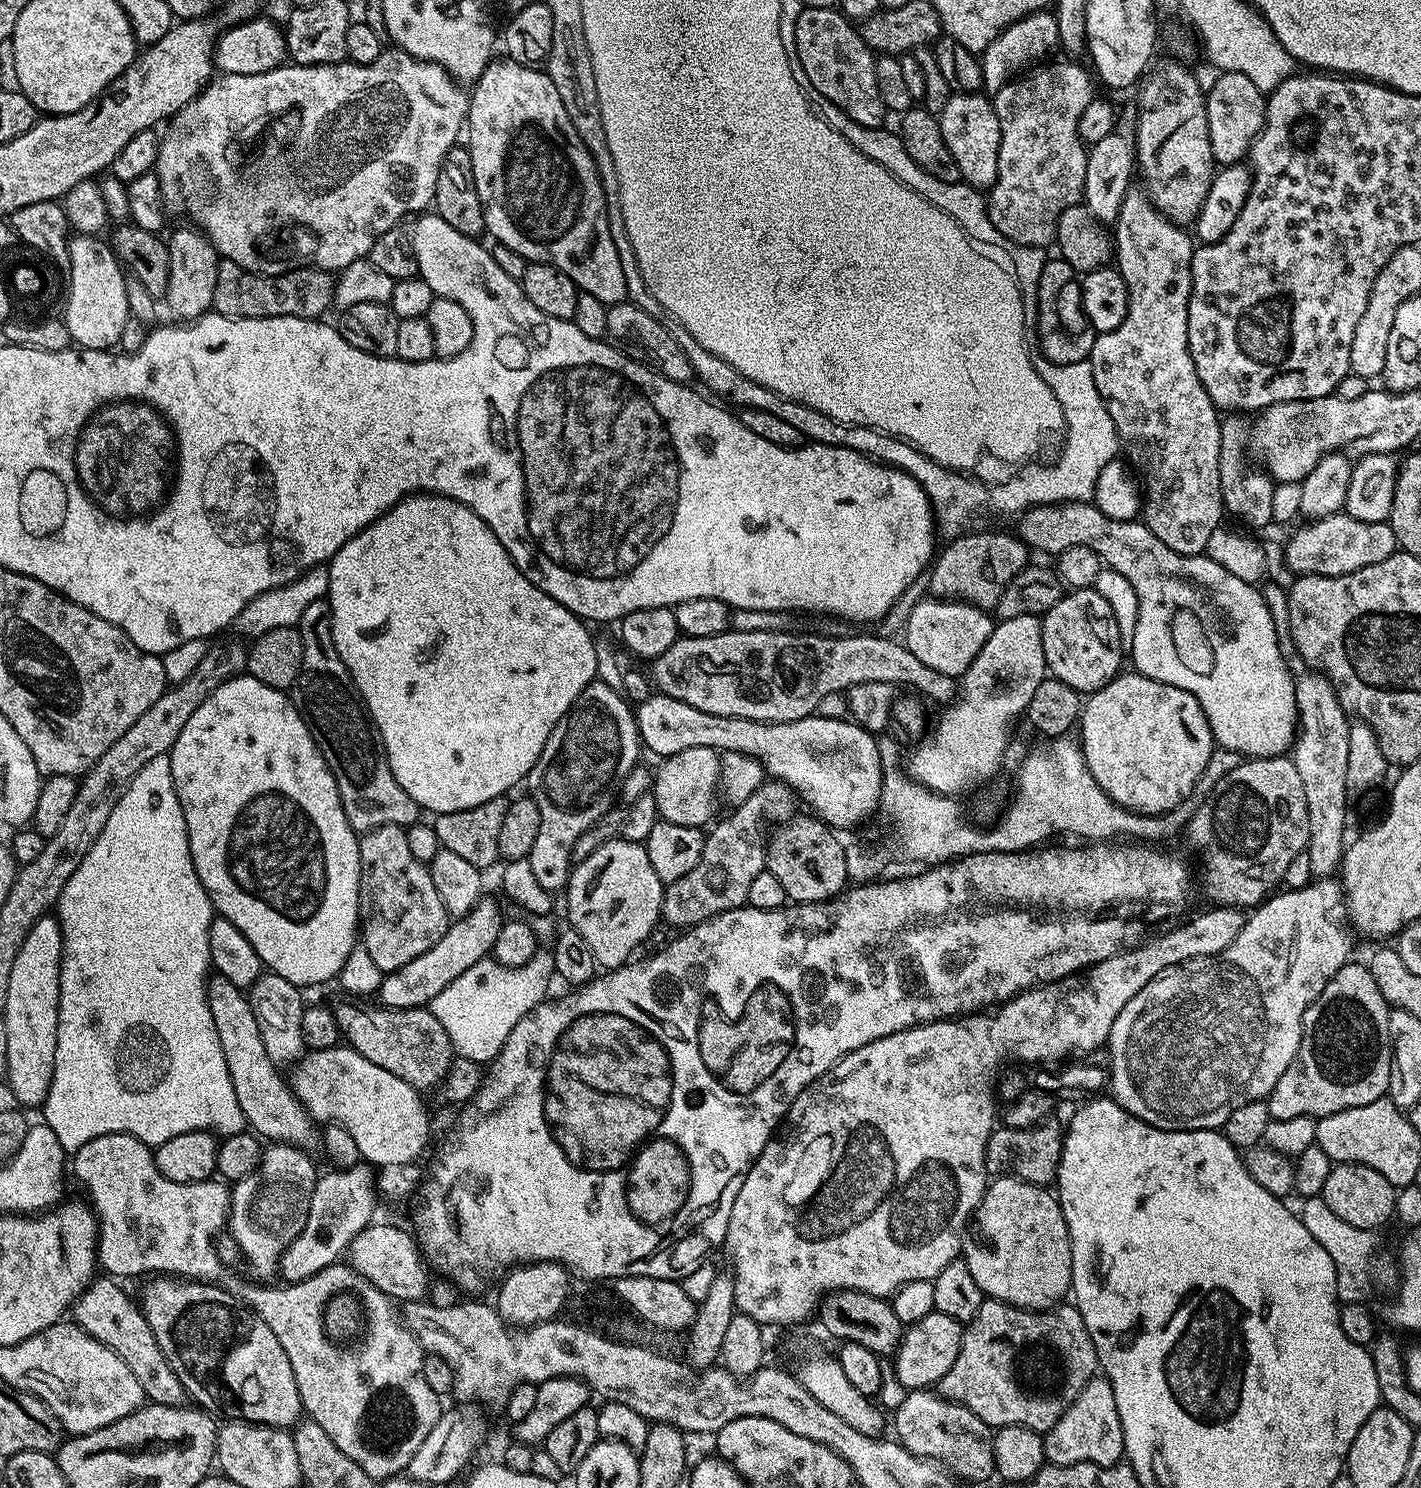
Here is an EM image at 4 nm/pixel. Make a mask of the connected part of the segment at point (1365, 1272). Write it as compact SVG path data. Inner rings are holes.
M1311 1196L1298 1208L1300 1221L1314 1234L1314 1238L1328 1254L1335 1266L1335 1290L1341 1303L1365 1303L1372 1286L1370 1264L1378 1246L1377 1233L1373 1229L1351 1226L1334 1214L1320 1196Z

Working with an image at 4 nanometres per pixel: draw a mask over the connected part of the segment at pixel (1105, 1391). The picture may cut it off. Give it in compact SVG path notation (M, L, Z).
M1097 1374L1082 1386L1078 1398L1070 1402L1058 1422L1049 1432L1043 1433L1044 1458L1049 1464L1081 1464L1090 1462L1098 1466L1121 1463L1124 1456L1122 1422L1114 1402L1114 1390L1103 1375Z

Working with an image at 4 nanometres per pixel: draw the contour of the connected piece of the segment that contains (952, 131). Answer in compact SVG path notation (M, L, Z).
M983 91L952 92L946 106L938 113L938 119L942 126L942 138L946 138L946 146L950 154L954 154L954 162L958 162L961 181L971 188L991 189L998 178L1000 145L995 103Z

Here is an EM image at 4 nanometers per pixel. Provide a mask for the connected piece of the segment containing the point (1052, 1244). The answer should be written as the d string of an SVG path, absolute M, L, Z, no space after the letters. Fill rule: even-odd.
M997 1175L984 1189L984 1196L970 1221L962 1259L970 1266L970 1274L974 1274L974 1282L978 1282L985 1297L1012 1304L1015 1308L1055 1308L1069 1295L1072 1286L1070 1234L1066 1230L1066 1218L1062 1218L1060 1201L1047 1187L1027 1184L1017 1176Z

